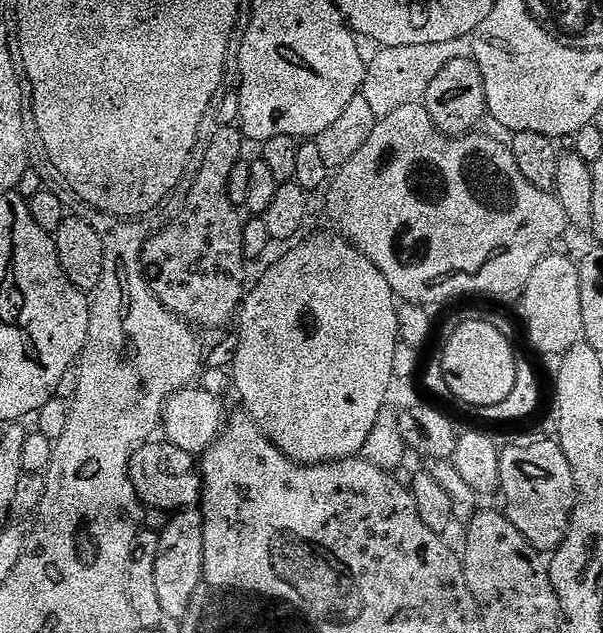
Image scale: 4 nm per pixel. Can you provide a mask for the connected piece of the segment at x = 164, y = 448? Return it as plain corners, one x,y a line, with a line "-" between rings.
164,438
150,439
135,450
129,463
129,477
137,499
144,507
158,507
170,514
192,509
203,495
198,461
187,450
179,450
179,446

